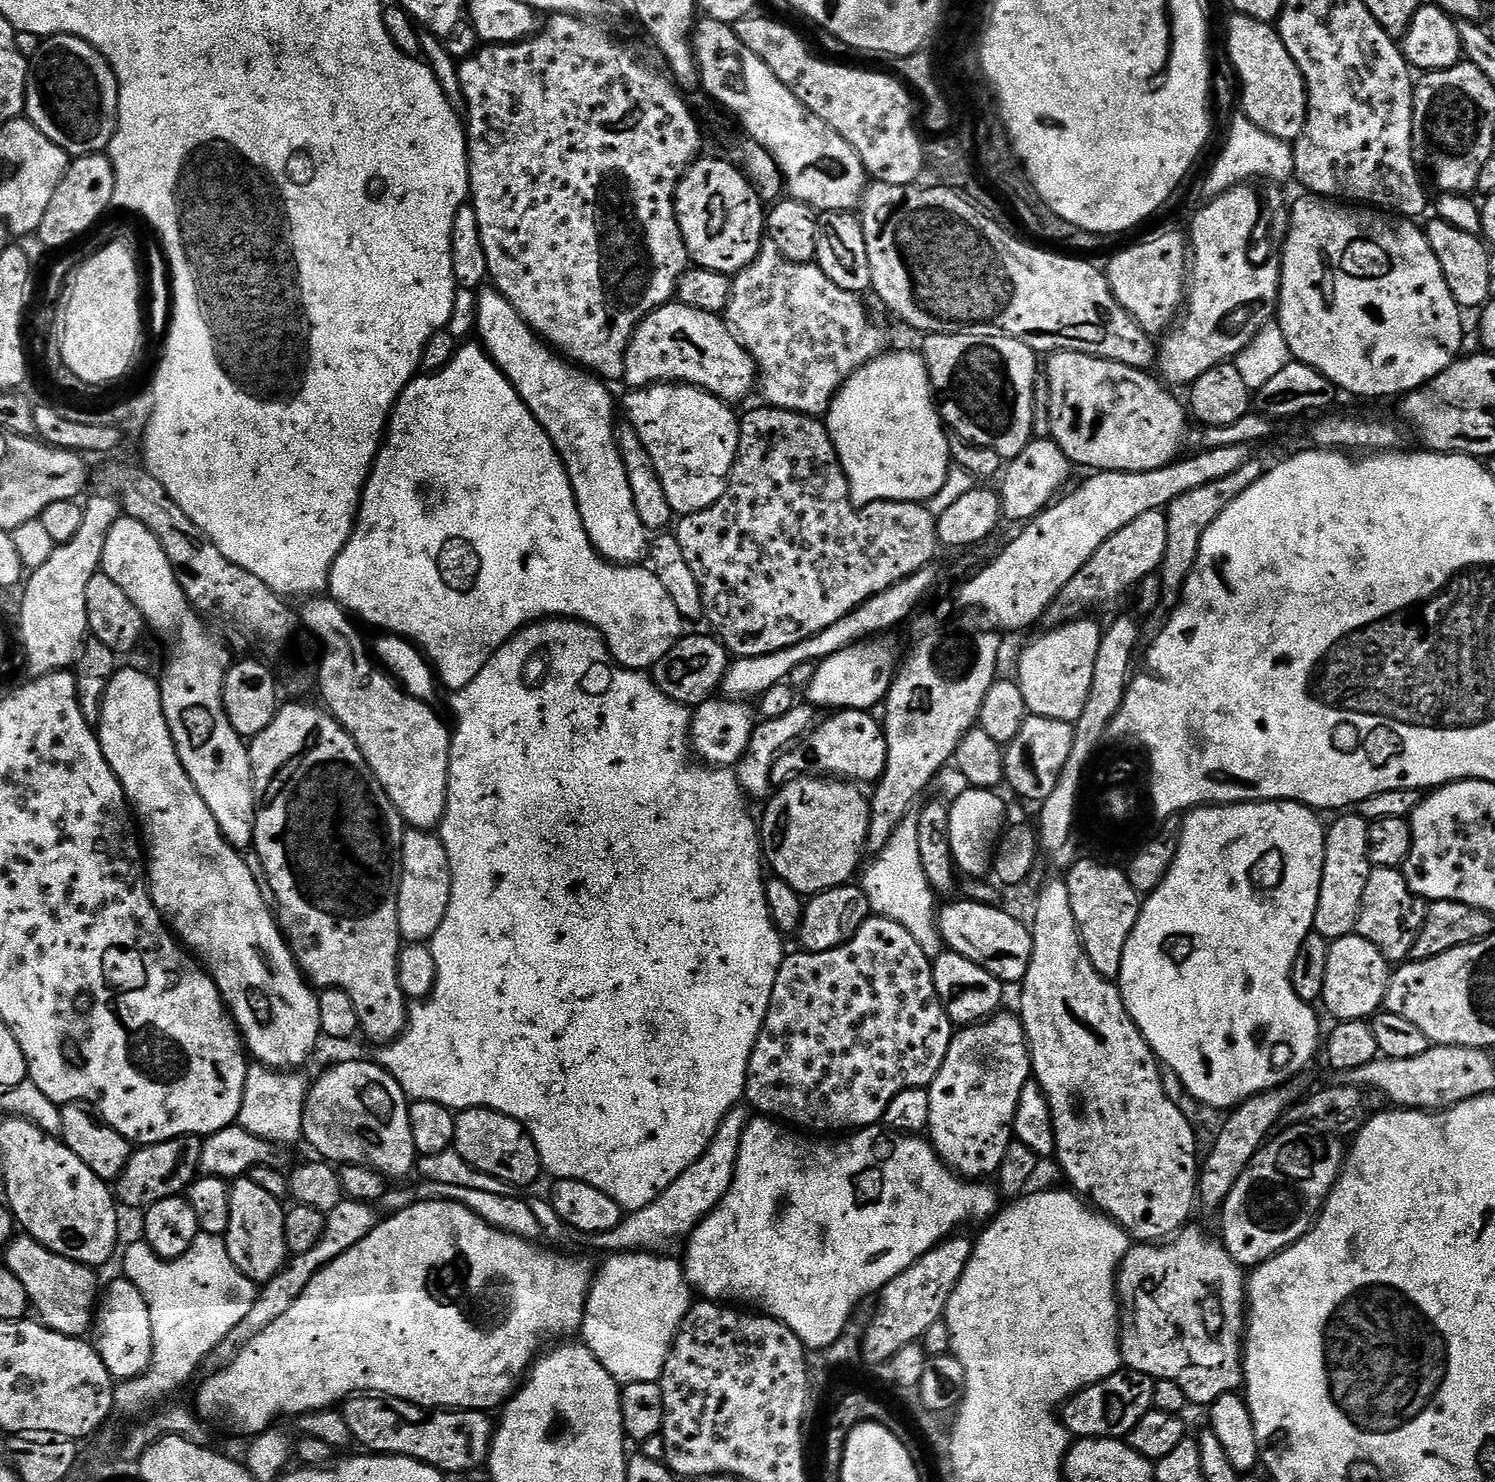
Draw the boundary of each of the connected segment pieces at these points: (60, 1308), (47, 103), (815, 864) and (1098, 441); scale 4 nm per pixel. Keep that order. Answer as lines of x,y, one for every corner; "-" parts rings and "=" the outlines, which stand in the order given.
27,1234
17,1235
9,1240
3,1252
3,1264
14,1273
18,1282
22,1282
22,1286
26,1286
28,1303
37,1312
35,1315
45,1328
63,1336
84,1338
89,1335
98,1307
98,1293
102,1288
102,1284
96,1281
97,1273
93,1269
62,1254
46,1250
46,1246
42,1246
=
49,36
41,39
40,48
37,50
35,56
31,57
30,64
26,102
24,103
26,119
38,131
46,134
46,138
50,138
50,142
54,142
62,151
67,152
69,157
94,156
103,153
107,149
108,143
112,140
112,135
116,132
116,123
118,122
118,114
120,113
120,83
116,81
116,75
112,73
112,68
109,66
108,61
105,60
104,55
94,46
87,44
81,36
=
807,775
779,785
767,797
764,817
758,820
762,856
767,867
795,892
811,898
817,892
844,887
856,867
858,872
860,855
865,855
868,843
870,807
869,797
859,790
847,780
=
1055,351
1047,360
1050,436
1058,446
1062,446
1062,454
1066,454
1066,458
1073,466
1080,467
1081,464
1082,467
1092,468
1088,470
1096,472
1145,472
1171,464
1185,451
1184,435
1188,432
1189,413
1181,401
1180,405
1167,392
1169,389
1155,375
1148,376
1152,374
1131,368
1122,362
1103,360
1081,352

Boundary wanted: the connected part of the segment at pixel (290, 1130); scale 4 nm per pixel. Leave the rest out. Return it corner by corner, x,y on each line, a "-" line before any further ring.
249,1063
246,1086
242,1094
239,1127
277,1146
292,1144
296,1139
299,1141
304,1135
304,1104
308,1101
308,1089
310,1087
309,1081
304,1081
300,1075
301,1073
296,1070
277,1070
268,1067
267,1064

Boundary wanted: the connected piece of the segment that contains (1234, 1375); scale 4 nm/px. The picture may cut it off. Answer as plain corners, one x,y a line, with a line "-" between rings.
1185,1226
1175,1236
1163,1242
1136,1242
1124,1255
1124,1261
1120,1263
1116,1278
1116,1290
1118,1299
1122,1305
1120,1318
1120,1358
1125,1369
1133,1372
1141,1372
1151,1376
1153,1380
1169,1380
1178,1386
1186,1394
1186,1398
1193,1405
1204,1404
1210,1406
1214,1401
1227,1392
1236,1392
1244,1383
1244,1362
1242,1359
1242,1345
1246,1335
1246,1272
1239,1264
1230,1258
1230,1254
1224,1249
1223,1243
1215,1235
1207,1236
1200,1228

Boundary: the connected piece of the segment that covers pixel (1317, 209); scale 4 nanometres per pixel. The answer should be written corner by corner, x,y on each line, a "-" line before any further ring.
1304,194
1296,205
1291,205
1288,235
1284,237
1284,250
1280,253
1278,323
1282,334
1286,334
1286,346
1290,346
1293,361
1321,372
1323,376
1330,378
1330,382
1341,393
1349,392
1352,396
1400,398
1414,391
1415,388
1421,388
1438,374
1442,374
1442,370
1449,368
1461,355
1460,347
1464,344
1464,320
1460,317
1463,316
1462,310
1454,302
1454,294
1450,294
1450,286
1446,286
1442,266
1438,266
1438,258
1434,258
1434,250
1430,250
1425,229
1421,225
1419,228
1416,224
1419,223
1396,214
1389,214
1384,210
1377,210
1372,206
1353,206
1336,198
1315,194

